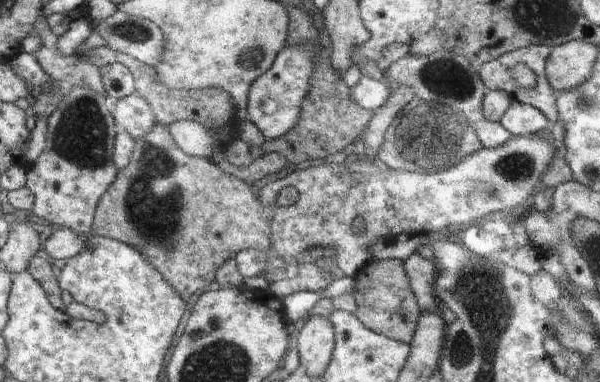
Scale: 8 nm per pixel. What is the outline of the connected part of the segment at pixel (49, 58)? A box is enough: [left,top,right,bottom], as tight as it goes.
[31,16,108,97]

